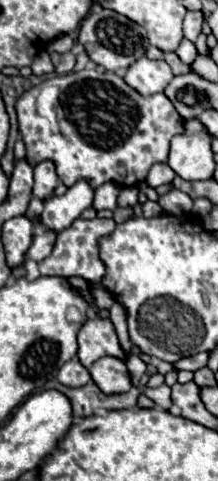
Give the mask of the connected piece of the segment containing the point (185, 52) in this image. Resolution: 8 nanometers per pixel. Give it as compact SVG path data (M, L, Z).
M182 39L182 43L178 45L178 49L176 49L176 55L182 59L182 63L192 63L194 61L194 57L196 57L196 47L194 47L194 43L190 43L188 39Z

